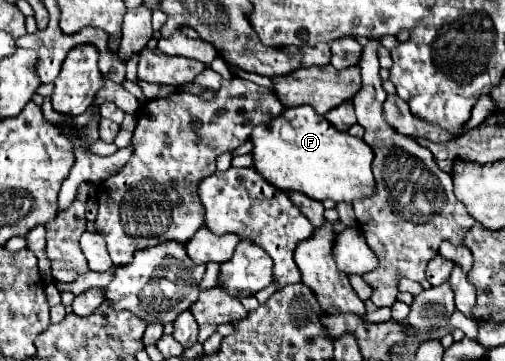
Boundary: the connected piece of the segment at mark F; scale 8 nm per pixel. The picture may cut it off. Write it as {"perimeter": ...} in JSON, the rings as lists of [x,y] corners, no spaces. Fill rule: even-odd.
{"perimeter":[[[286,108],[272,124],[268,124],[268,128],[264,128],[264,124],[254,128],[250,142],[254,144],[252,168],[282,192],[300,192],[314,200],[330,198],[334,202],[354,202],[376,190],[372,148],[364,140],[328,124],[314,108]]]}

